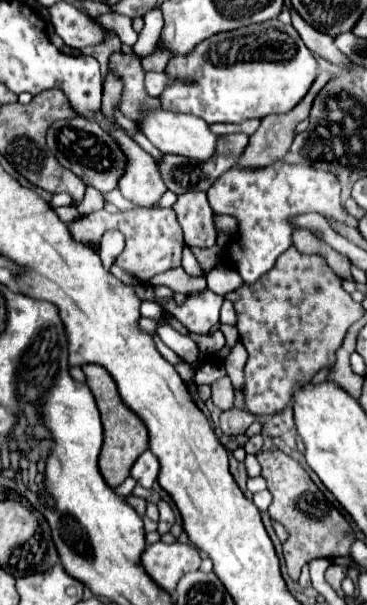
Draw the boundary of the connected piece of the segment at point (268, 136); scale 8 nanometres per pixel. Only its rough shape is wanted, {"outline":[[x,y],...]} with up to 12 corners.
{"outline":[[321,72],[291,112],[265,116],[239,168],[283,160],[331,72]]}

